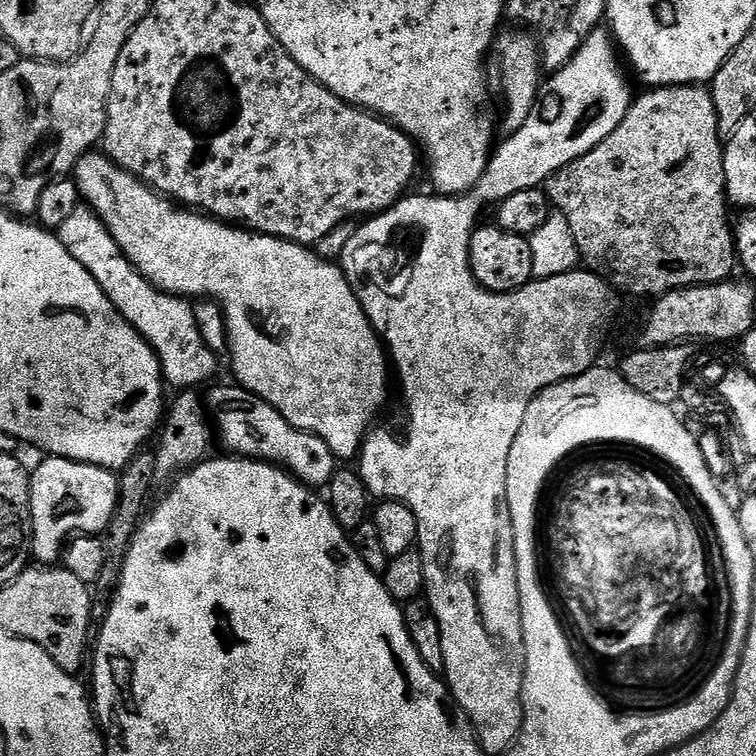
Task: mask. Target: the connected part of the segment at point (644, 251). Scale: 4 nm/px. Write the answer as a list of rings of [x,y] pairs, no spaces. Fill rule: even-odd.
[[[673,84],[671,88],[652,88],[645,96],[637,95],[633,99],[626,118],[622,118],[618,130],[614,130],[610,138],[598,142],[598,146],[582,154],[582,158],[562,166],[562,170],[558,170],[546,185],[548,199],[554,205],[555,211],[561,212],[566,222],[570,222],[574,242],[580,247],[583,267],[601,276],[605,282],[616,289],[617,293],[629,292],[632,296],[659,298],[679,288],[697,288],[703,284],[725,283],[731,277],[728,275],[738,268],[738,257],[734,224],[733,221],[728,221],[728,194],[724,190],[726,186],[724,146],[725,141],[718,130],[718,114],[714,110],[714,98],[707,87],[698,84]]]

